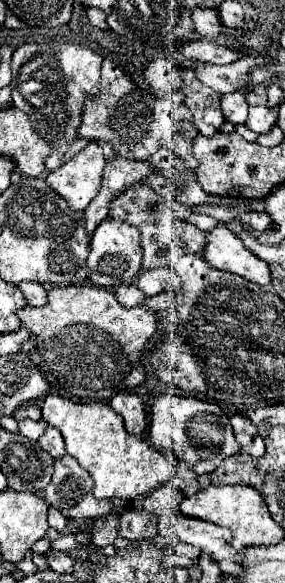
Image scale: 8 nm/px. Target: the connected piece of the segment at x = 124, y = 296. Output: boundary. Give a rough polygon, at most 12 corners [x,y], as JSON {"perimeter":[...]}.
{"perimeter":[[134,284],[116,288],[122,306],[138,306],[146,298]]}

